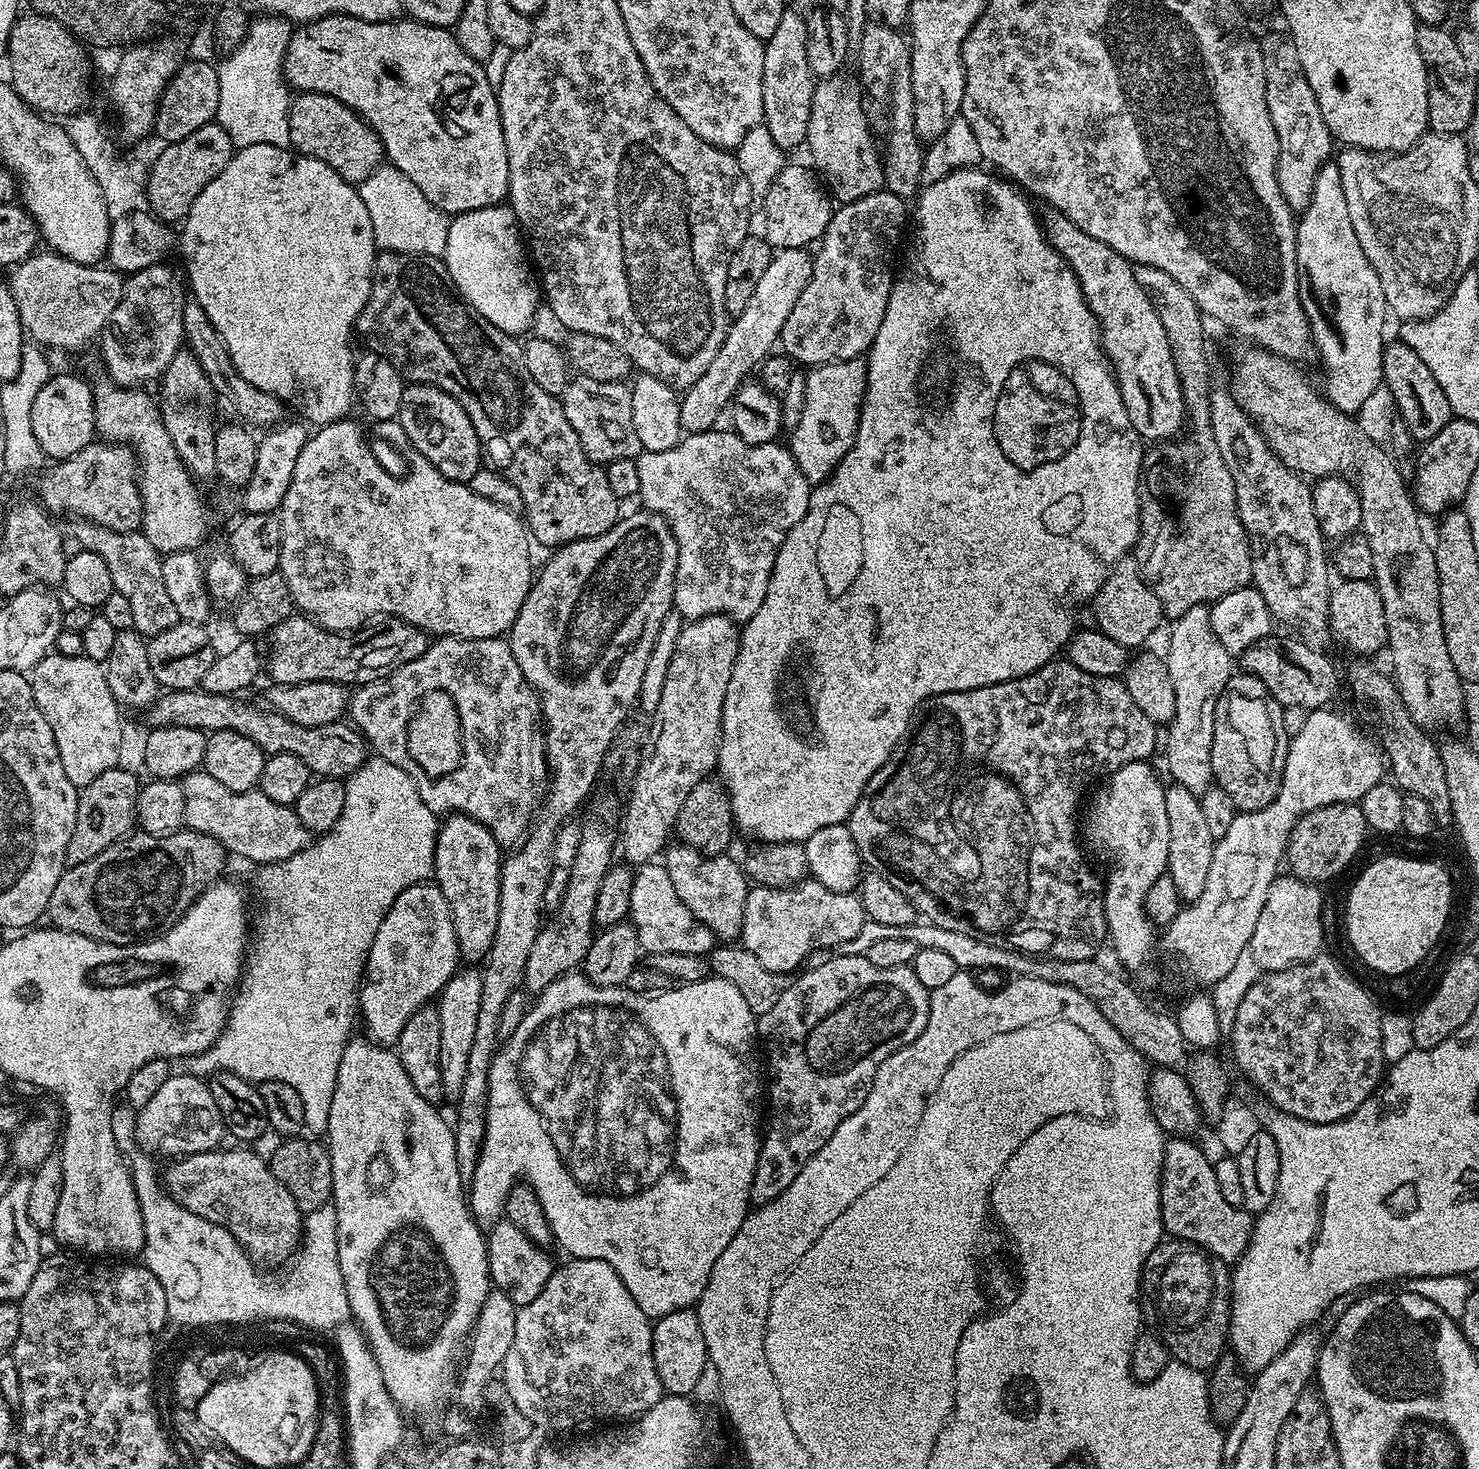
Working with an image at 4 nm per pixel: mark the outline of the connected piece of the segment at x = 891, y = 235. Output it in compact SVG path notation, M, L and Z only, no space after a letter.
M883 188L856 201L839 205L833 211L820 240L820 248L813 257L811 280L807 290L798 298L780 331L781 351L790 360L797 365L813 368L821 364L831 364L836 360L859 359L871 348L885 317L890 290L896 277L896 270L893 270L894 256L906 220L906 206L905 199Z

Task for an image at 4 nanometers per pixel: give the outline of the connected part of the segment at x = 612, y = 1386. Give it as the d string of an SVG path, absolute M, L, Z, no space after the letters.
M572 1258L567 1262L569 1264L564 1264L561 1268L559 1265L553 1271L551 1278L546 1282L546 1286L542 1286L542 1294L538 1294L538 1298L534 1298L534 1302L519 1308L515 1323L514 1342L511 1343L510 1350L507 1351L502 1365L502 1374L504 1372L502 1386L510 1392L514 1405L518 1406L518 1410L537 1429L549 1428L552 1432L568 1432L571 1428L578 1427L579 1424L588 1424L591 1420L604 1420L607 1416L635 1418L641 1412L650 1410L650 1406L654 1406L666 1394L662 1382L658 1378L658 1370L654 1366L654 1350L652 1349L653 1321L646 1314L642 1314L642 1306L638 1306L638 1302L634 1302L630 1290L626 1290L622 1278L618 1278L614 1266L610 1266L601 1260Z

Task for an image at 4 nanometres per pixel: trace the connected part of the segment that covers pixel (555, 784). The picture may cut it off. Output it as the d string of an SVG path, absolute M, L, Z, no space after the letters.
M639 511L629 516L627 513L617 520L613 528L606 530L606 534L559 545L553 551L556 553L545 562L544 569L541 572L539 569L533 579L532 589L526 594L526 602L522 602L522 610L518 610L518 618L506 636L526 682L540 697L550 790L545 792L522 843L515 849L517 852L513 856L505 855L500 866L498 930L482 964L482 1006L478 1010L478 1026L474 1033L474 1046L470 1050L470 1063L466 1066L466 1082L462 1082L462 1090L455 1101L454 1146L460 1179L465 1182L471 1181L478 1166L480 1147L486 1134L488 1075L498 1047L496 1039L502 1006L506 1006L506 998L510 998L510 994L521 987L526 958L530 958L530 950L542 927L540 911L546 908L544 895L552 873L554 840L566 821L572 815L575 817L581 805L593 795L592 787L602 773L604 758L619 736L620 729L625 727L629 719L628 711L637 707L642 690L642 673L646 670L646 658L650 658L650 650L654 650L654 638L658 638L658 630L666 614L674 608L672 599L678 566L678 542L668 529L664 517L656 512Z

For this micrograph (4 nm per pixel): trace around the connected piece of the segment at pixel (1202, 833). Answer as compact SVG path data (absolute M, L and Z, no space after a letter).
M1172 782L1164 789L1166 814L1170 818L1170 846L1168 847L1168 867L1166 875L1174 878L1181 901L1197 900L1206 886L1210 874L1210 858L1214 858L1216 841L1212 839L1206 817L1202 814L1200 798L1186 786Z

